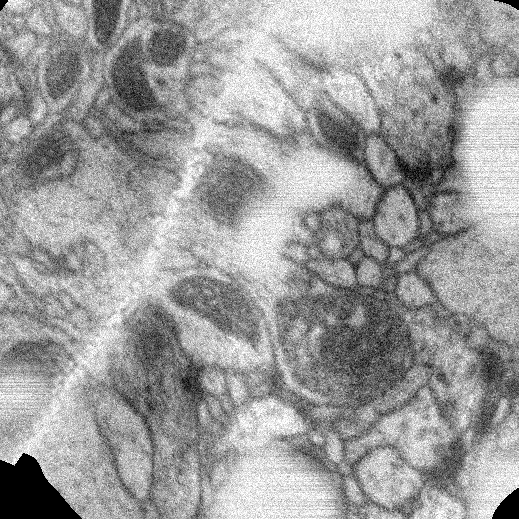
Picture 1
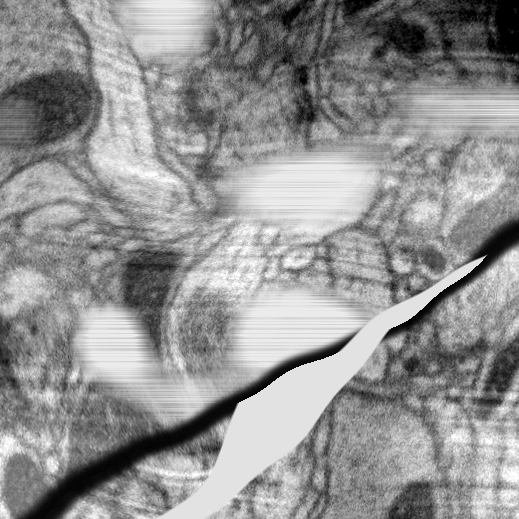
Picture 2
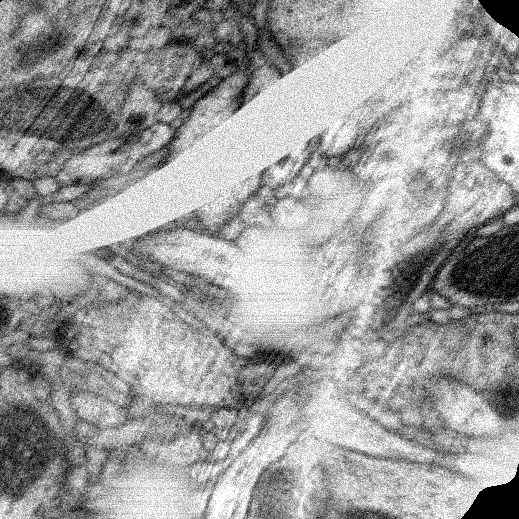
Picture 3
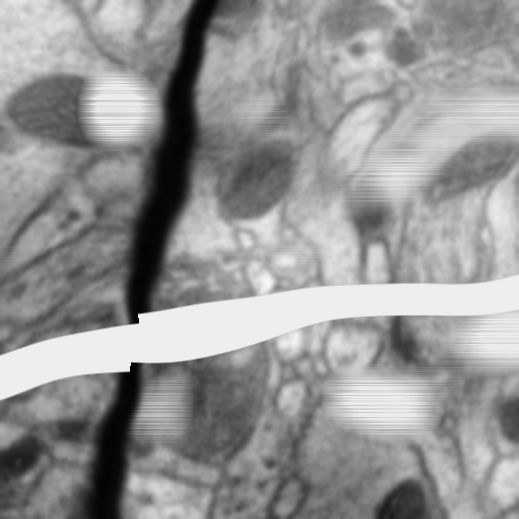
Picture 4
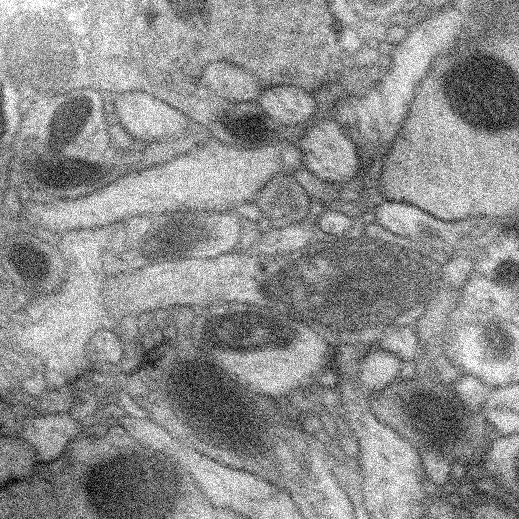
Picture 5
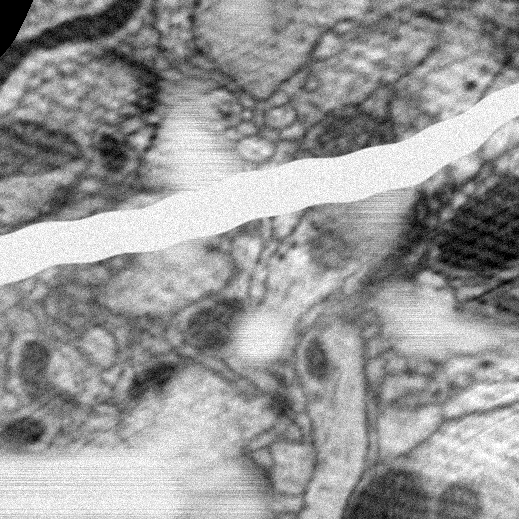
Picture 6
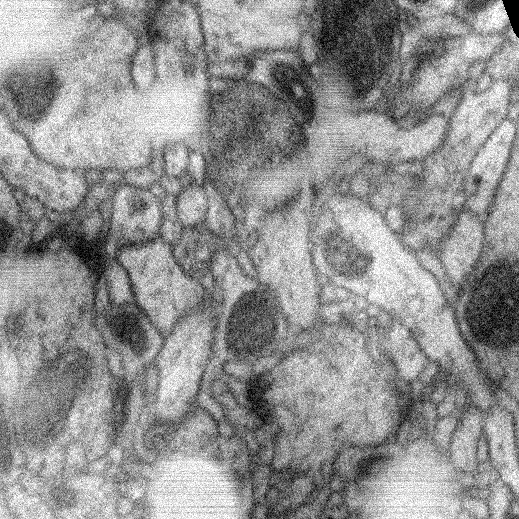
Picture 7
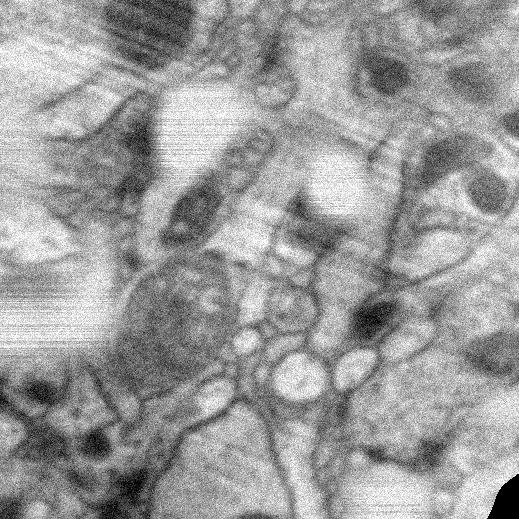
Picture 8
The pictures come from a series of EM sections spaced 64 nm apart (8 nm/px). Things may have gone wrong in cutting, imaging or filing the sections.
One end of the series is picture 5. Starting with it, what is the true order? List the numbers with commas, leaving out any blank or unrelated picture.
5, 8, 1, 4, 7, 6, 2, 3

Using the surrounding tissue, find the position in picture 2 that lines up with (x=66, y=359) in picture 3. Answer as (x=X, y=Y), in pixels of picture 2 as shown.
(x=284, y=51)

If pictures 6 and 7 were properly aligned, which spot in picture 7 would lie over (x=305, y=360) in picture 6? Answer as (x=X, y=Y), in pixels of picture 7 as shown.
(x=338, y=271)

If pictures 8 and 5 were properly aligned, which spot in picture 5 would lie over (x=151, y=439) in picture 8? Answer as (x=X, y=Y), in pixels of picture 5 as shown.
(x=469, y=240)

